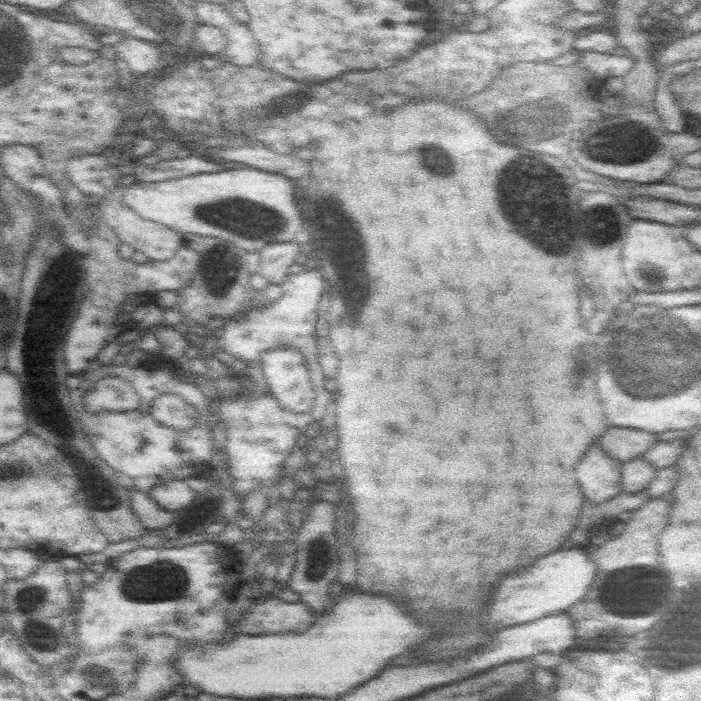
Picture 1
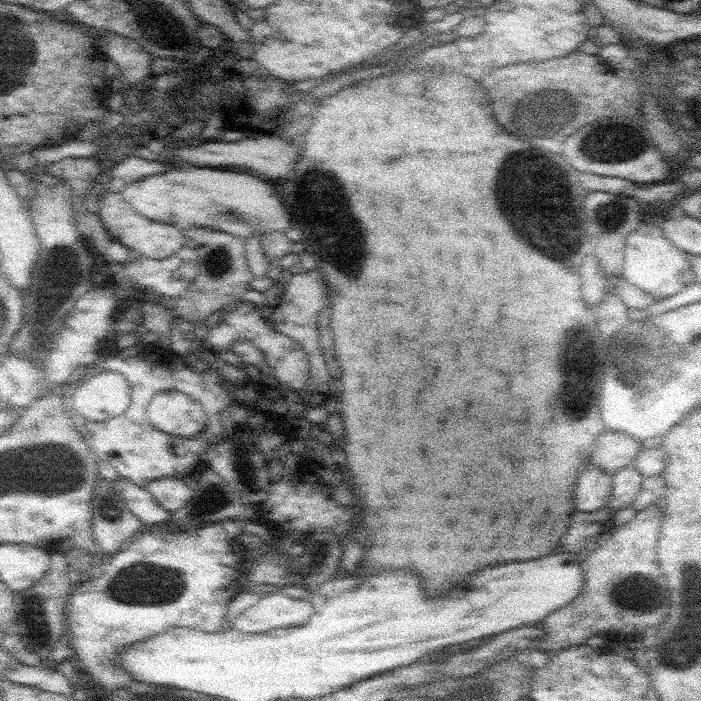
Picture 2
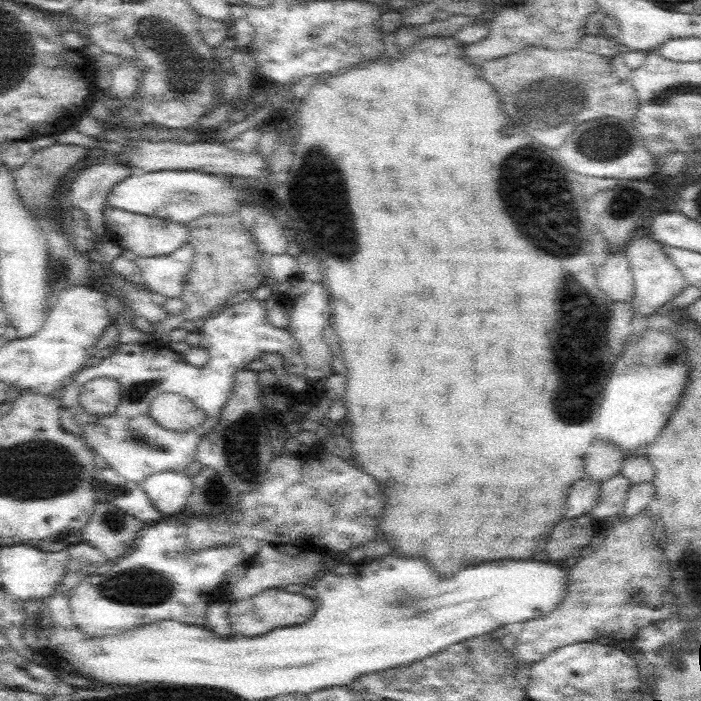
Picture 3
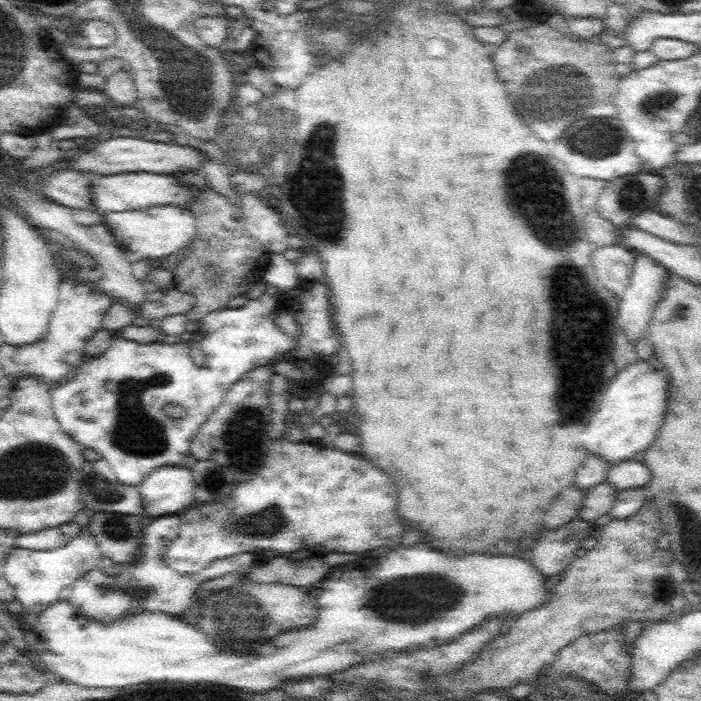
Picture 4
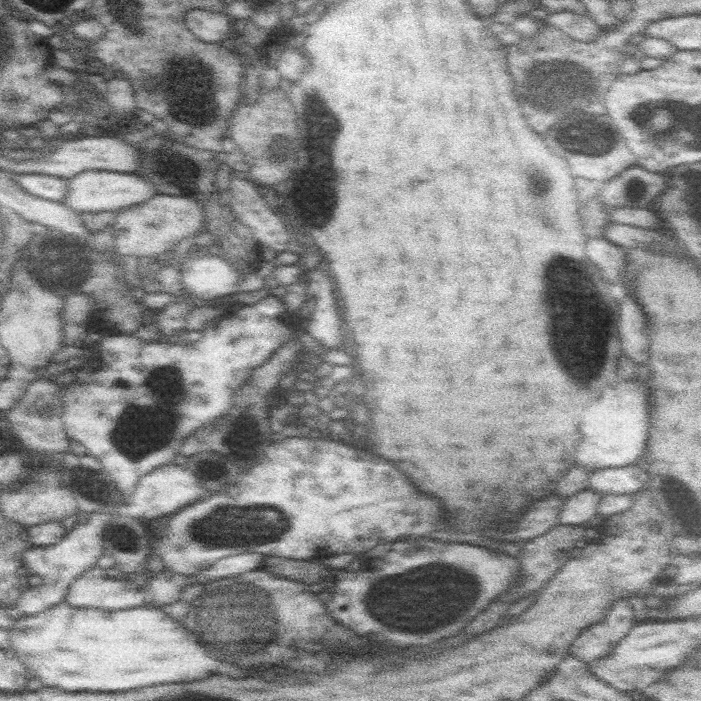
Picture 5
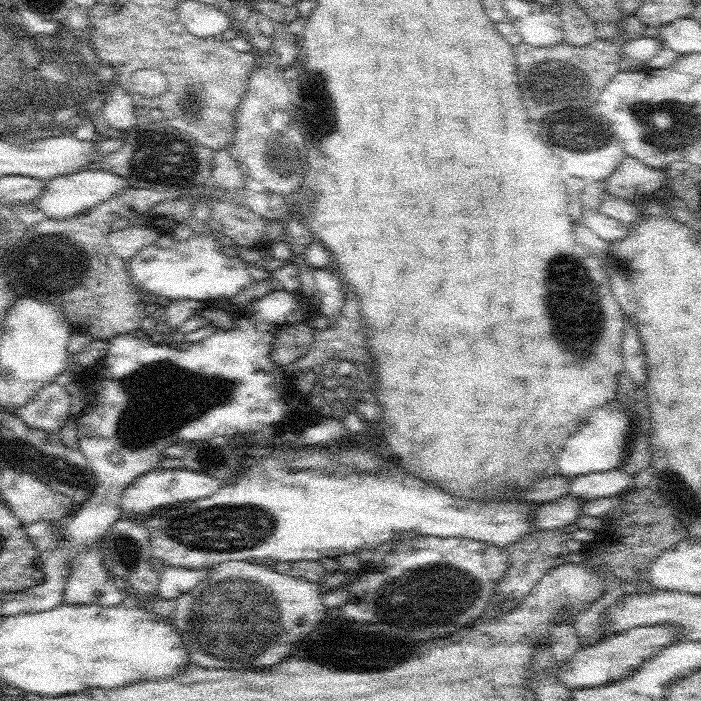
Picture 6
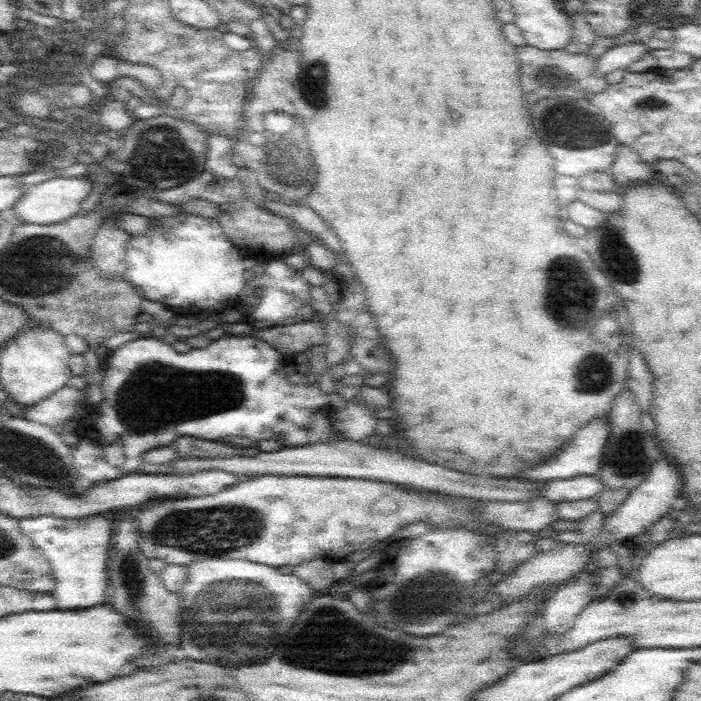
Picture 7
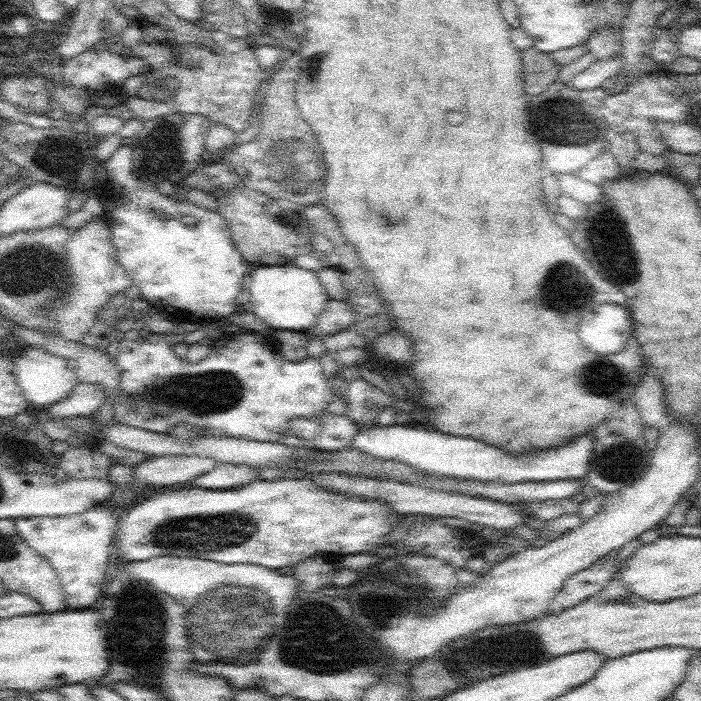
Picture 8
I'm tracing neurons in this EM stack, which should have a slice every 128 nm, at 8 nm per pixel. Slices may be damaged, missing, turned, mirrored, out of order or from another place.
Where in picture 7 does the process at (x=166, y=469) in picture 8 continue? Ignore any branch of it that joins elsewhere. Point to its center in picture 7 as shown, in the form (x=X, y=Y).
(x=342, y=459)

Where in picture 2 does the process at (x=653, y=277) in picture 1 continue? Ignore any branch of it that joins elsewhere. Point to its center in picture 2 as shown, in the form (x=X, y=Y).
(x=654, y=264)

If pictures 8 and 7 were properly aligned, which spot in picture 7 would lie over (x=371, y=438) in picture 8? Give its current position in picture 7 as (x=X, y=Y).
(x=371, y=438)

